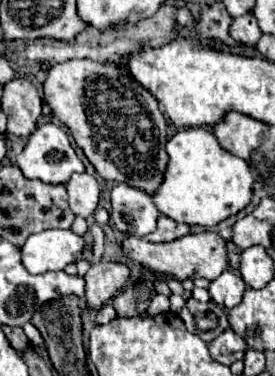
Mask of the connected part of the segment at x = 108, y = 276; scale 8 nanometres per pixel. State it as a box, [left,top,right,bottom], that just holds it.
[86,263,130,309]

